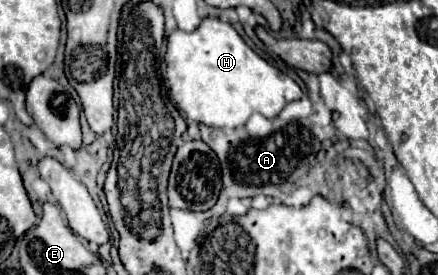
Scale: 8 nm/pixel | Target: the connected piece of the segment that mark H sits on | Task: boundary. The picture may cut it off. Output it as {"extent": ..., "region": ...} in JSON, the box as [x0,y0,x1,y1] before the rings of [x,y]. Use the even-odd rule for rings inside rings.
{"extent":[165,18,303,128],"region":[[[205,18],[195,32],[175,30],[167,38],[165,62],[171,100],[187,118],[213,128],[237,128],[255,112],[275,118],[285,104],[303,96],[295,80],[257,56],[237,30],[219,18]]]}

